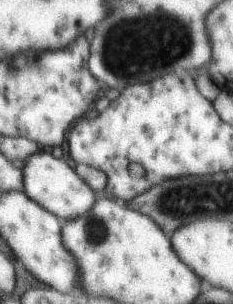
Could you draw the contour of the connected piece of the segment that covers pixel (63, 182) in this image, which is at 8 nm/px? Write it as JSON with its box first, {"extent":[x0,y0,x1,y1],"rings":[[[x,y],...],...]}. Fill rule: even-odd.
{"extent":[22,149,97,221],"rings":[[[40,149],[34,155],[30,155],[24,161],[22,168],[23,192],[62,221],[66,219],[79,219],[82,215],[88,215],[96,203],[97,195],[88,187],[86,181],[78,177],[74,168],[62,158],[54,157],[50,150]]]}

